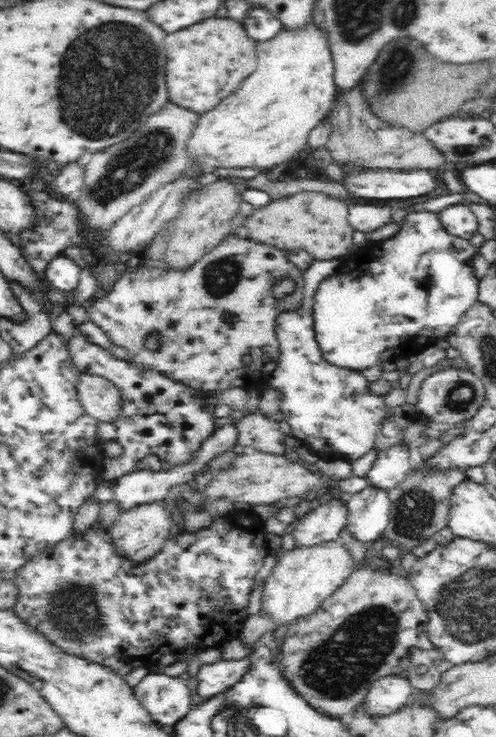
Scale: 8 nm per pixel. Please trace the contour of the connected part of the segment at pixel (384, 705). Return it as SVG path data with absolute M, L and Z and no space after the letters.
M389 674L379 678L370 686L364 706L366 712L373 716L388 716L400 707L412 704L417 694L410 679L401 674Z

